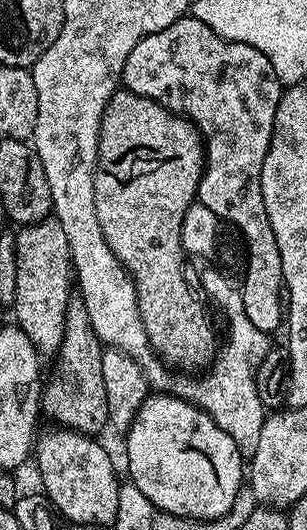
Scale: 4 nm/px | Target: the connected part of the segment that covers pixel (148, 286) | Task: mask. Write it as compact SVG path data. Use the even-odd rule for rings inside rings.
M119 90L112 94L102 115L98 135L98 161L94 171L96 218L100 218L100 230L104 230L112 254L116 254L134 279L140 318L150 345L163 361L175 369L205 369L216 355L210 316L205 306L194 297L182 269L182 223L188 206L195 203L205 158L204 137L186 117L134 92Z

